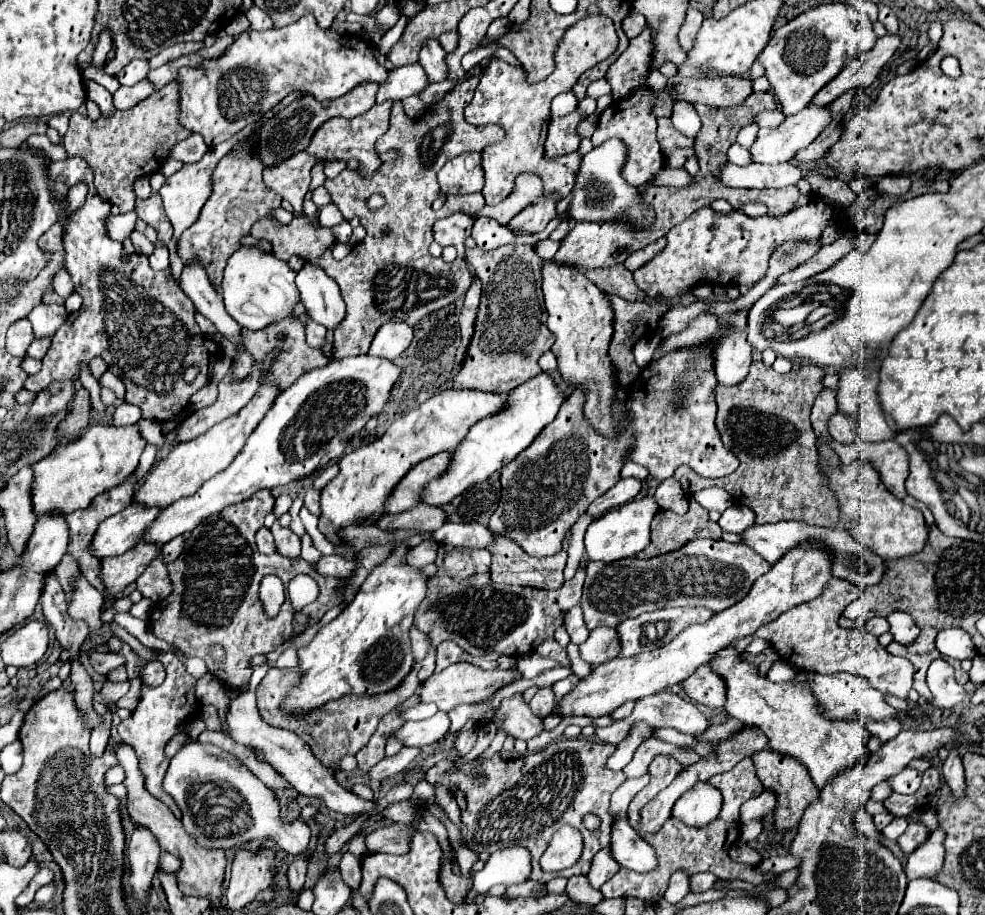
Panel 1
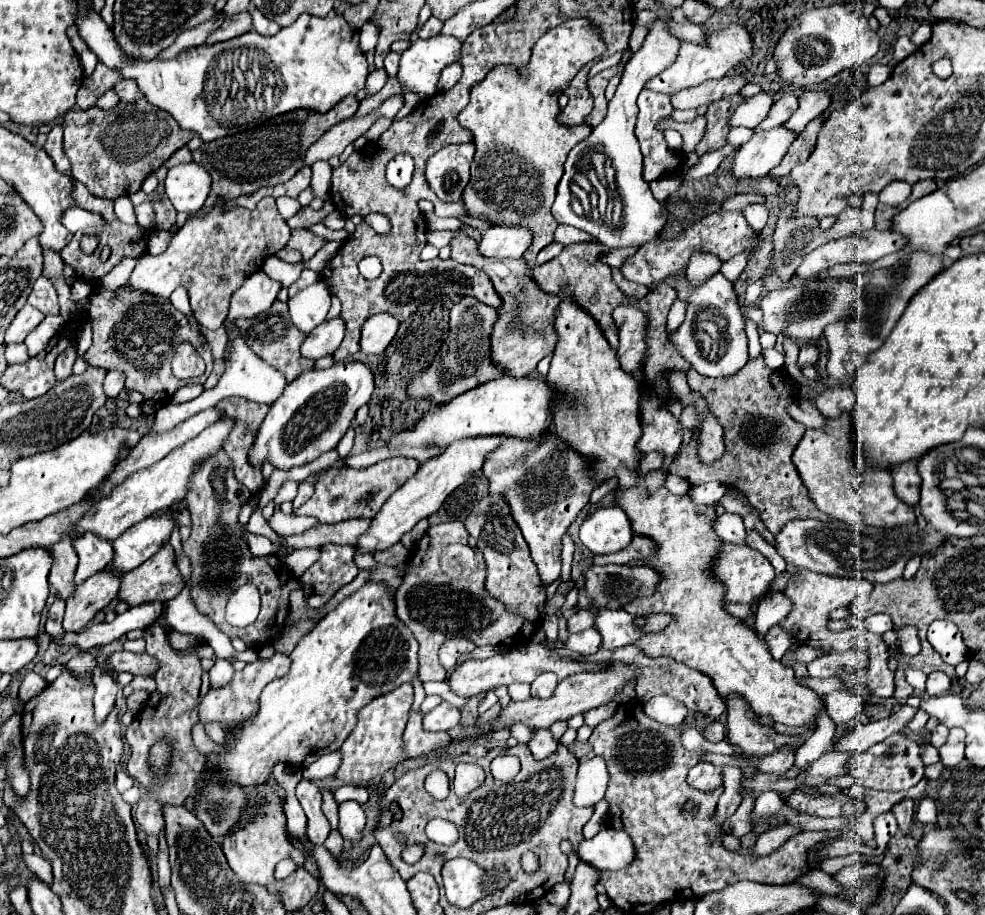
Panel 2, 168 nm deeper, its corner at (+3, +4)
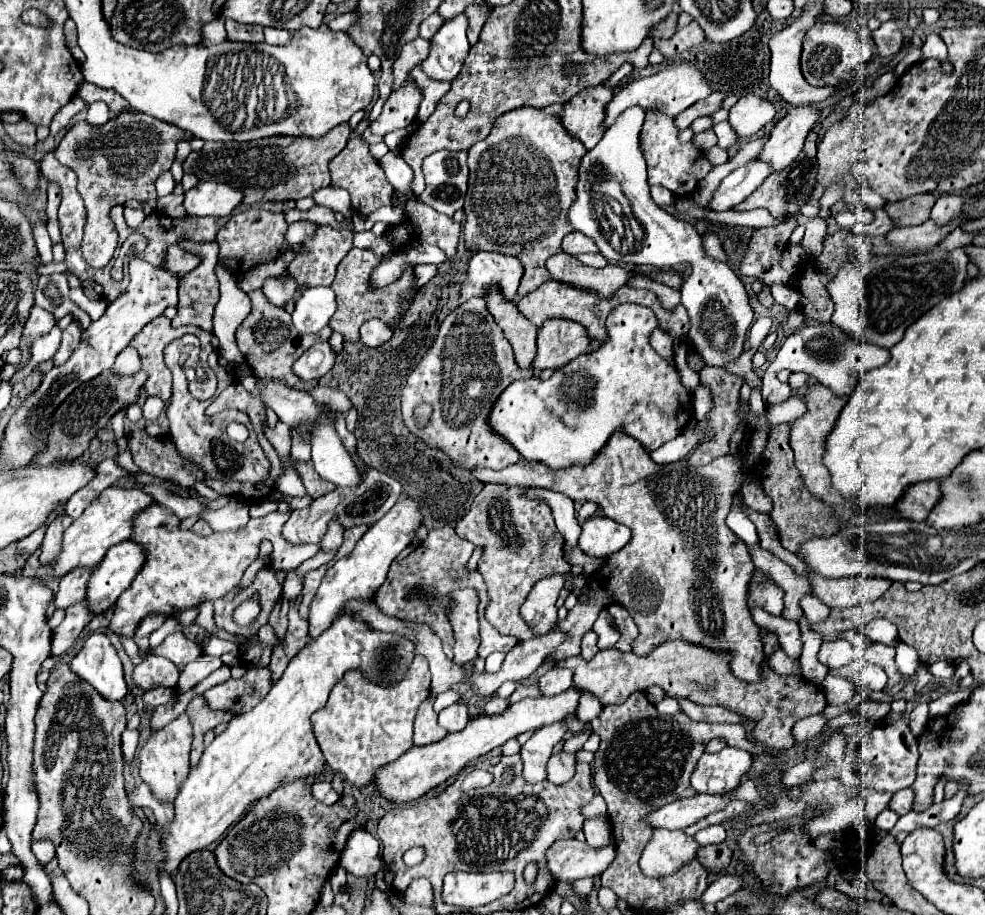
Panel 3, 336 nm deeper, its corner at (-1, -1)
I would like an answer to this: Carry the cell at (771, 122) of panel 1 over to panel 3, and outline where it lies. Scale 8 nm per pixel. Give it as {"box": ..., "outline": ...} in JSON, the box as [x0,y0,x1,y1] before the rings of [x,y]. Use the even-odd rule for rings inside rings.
{"box":[728,92,776,138],"outline":[[[746,92],[738,100],[738,104],[730,109],[728,122],[740,138],[752,138],[772,122],[774,114],[776,110],[768,100]]]}

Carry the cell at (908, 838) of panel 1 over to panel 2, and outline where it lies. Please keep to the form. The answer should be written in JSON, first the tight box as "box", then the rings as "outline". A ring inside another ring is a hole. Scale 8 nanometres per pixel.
{"box":[892,799,914,831],"outline":[[[908,799],[908,801],[900,801],[900,805],[894,805],[892,807],[892,813],[898,821],[898,827],[902,831],[908,831],[910,825],[912,825],[912,817],[914,817],[914,801]]]}

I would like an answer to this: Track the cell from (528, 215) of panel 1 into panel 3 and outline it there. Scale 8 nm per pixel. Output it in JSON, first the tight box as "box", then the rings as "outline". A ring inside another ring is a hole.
{"box":[460,252,524,302],"outline":[[[476,252],[470,258],[466,282],[460,290],[460,302],[466,302],[472,296],[482,296],[484,286],[498,284],[508,298],[516,296],[524,274],[524,266],[518,256],[500,254],[500,252]]]}

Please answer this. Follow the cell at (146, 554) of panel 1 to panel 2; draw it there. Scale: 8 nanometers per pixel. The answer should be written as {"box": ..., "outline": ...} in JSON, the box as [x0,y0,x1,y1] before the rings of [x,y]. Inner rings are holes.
{"box":[62,569,122,631],"outline":[[[104,569],[94,577],[88,577],[80,587],[76,587],[72,597],[66,599],[66,613],[62,621],[64,631],[82,631],[98,611],[108,607],[108,603],[118,593],[120,579],[122,575]]]}

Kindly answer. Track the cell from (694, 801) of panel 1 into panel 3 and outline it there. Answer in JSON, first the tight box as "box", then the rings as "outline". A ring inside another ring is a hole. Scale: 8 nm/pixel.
{"box":[690,746,752,794],"outline":[[[726,746],[718,754],[704,754],[700,758],[690,784],[696,792],[722,794],[740,784],[742,774],[752,766],[750,752]]]}

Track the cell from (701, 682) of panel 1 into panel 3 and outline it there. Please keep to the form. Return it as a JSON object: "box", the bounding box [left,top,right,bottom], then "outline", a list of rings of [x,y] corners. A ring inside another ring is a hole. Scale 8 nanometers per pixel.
{"box":[678,698,742,722],"outline":[[[680,698],[678,702],[682,712],[686,712],[696,722],[742,722],[742,718],[736,712],[726,710],[722,706],[698,706],[684,698]]]}

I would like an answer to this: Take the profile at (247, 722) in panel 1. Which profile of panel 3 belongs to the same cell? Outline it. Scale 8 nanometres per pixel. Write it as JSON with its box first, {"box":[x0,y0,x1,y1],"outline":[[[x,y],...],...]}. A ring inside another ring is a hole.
{"box":[340,828,380,876],"outline":[[[356,828],[346,840],[346,846],[340,854],[340,864],[354,876],[372,876],[380,868],[378,854],[380,842],[366,828]]]}

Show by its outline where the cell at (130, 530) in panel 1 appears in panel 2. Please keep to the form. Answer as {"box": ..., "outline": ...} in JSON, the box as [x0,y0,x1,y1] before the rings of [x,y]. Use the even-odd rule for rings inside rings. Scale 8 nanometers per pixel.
{"box":[74,533,114,585],"outline":[[[86,533],[74,541],[74,549],[78,553],[78,567],[74,573],[74,585],[84,583],[94,573],[102,571],[114,557],[112,541],[100,541],[96,535]]]}

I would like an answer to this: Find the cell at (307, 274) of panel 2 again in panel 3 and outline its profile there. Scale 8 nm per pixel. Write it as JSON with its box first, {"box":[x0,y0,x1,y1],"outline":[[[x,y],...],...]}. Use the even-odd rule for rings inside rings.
{"box":[288,226,352,288],"outline":[[[320,226],[316,236],[306,240],[304,246],[306,254],[298,254],[296,260],[288,266],[288,272],[302,288],[330,286],[338,262],[352,248],[352,232]]]}

